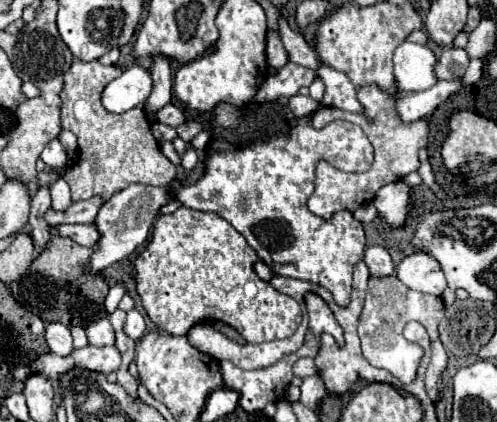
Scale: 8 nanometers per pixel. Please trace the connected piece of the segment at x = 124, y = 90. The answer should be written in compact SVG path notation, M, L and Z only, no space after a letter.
M132 65L102 91L102 105L108 113L120 115L132 107L142 107L152 91L152 75L140 65Z

